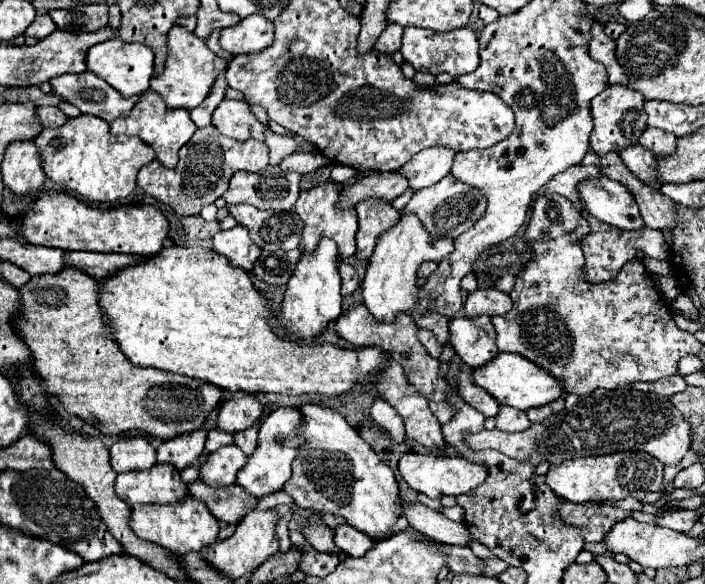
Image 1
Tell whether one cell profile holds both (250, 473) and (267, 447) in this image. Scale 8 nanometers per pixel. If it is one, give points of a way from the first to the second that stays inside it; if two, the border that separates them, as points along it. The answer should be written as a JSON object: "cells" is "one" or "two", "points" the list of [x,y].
{"cells":"one","points":[[263,463]]}

